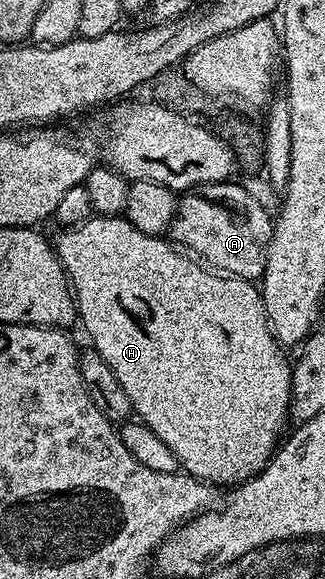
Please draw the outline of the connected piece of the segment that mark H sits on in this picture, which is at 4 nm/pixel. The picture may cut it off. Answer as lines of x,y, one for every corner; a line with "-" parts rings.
93,215
88,221
66,228
62,233
65,234
55,241
55,248
57,258
65,268
65,276
69,279
69,287
73,290
73,299
77,302
79,325
85,328
86,335
93,340
90,341
92,348
96,349
98,355
107,363
107,367
115,371
115,379
123,383
123,391
127,391
127,399
131,399
133,413
139,421
150,428
174,452
178,466
184,472
197,477
200,481
214,487
220,485
233,487
251,477
256,477
269,464
269,458
273,456
286,432
285,421
290,420
289,401
293,382
293,366
290,358
287,359
281,354
284,353
282,346
278,345
273,334
269,332
269,320
265,317
265,304
261,298
260,288
254,282
244,281
241,277
210,271
200,260
186,255
180,248
170,244
164,236
152,237
139,231
123,215
115,217

